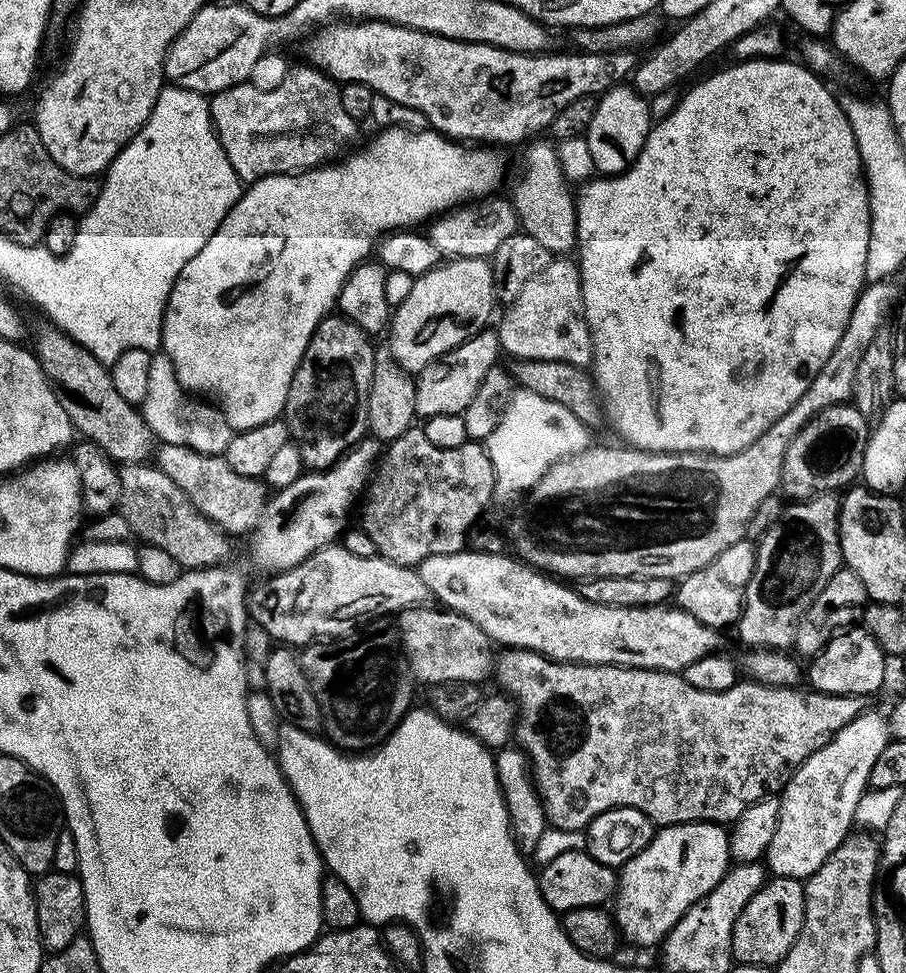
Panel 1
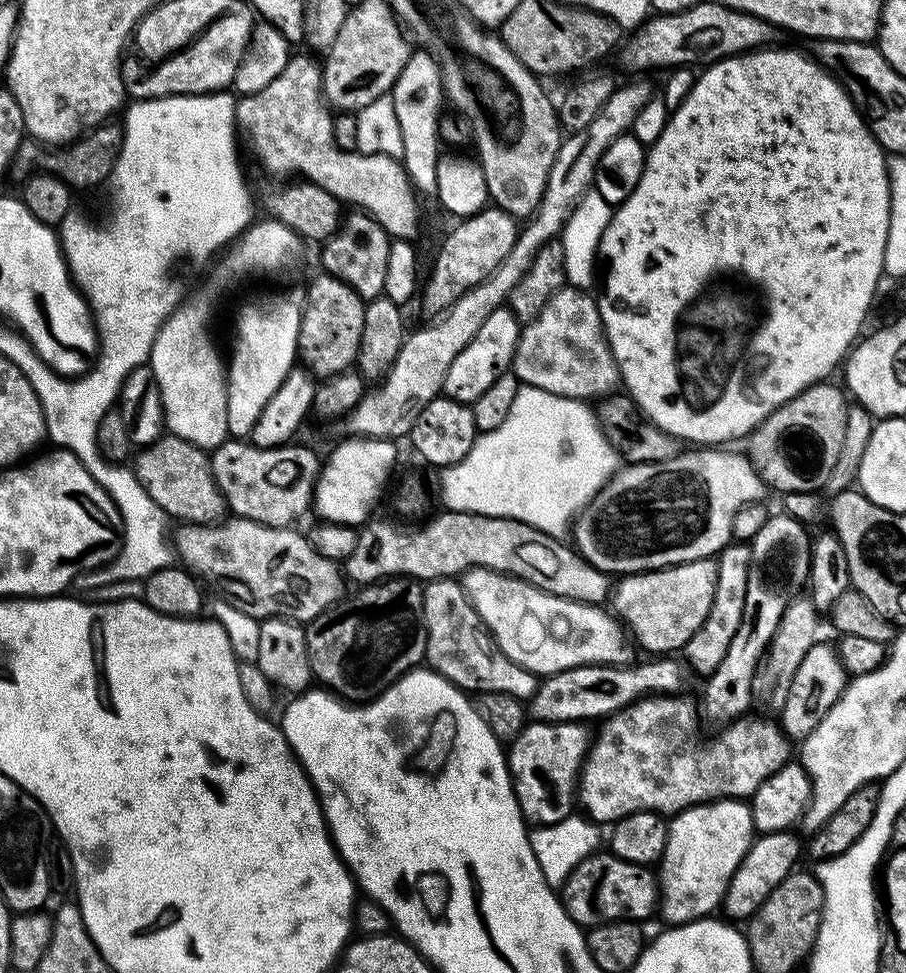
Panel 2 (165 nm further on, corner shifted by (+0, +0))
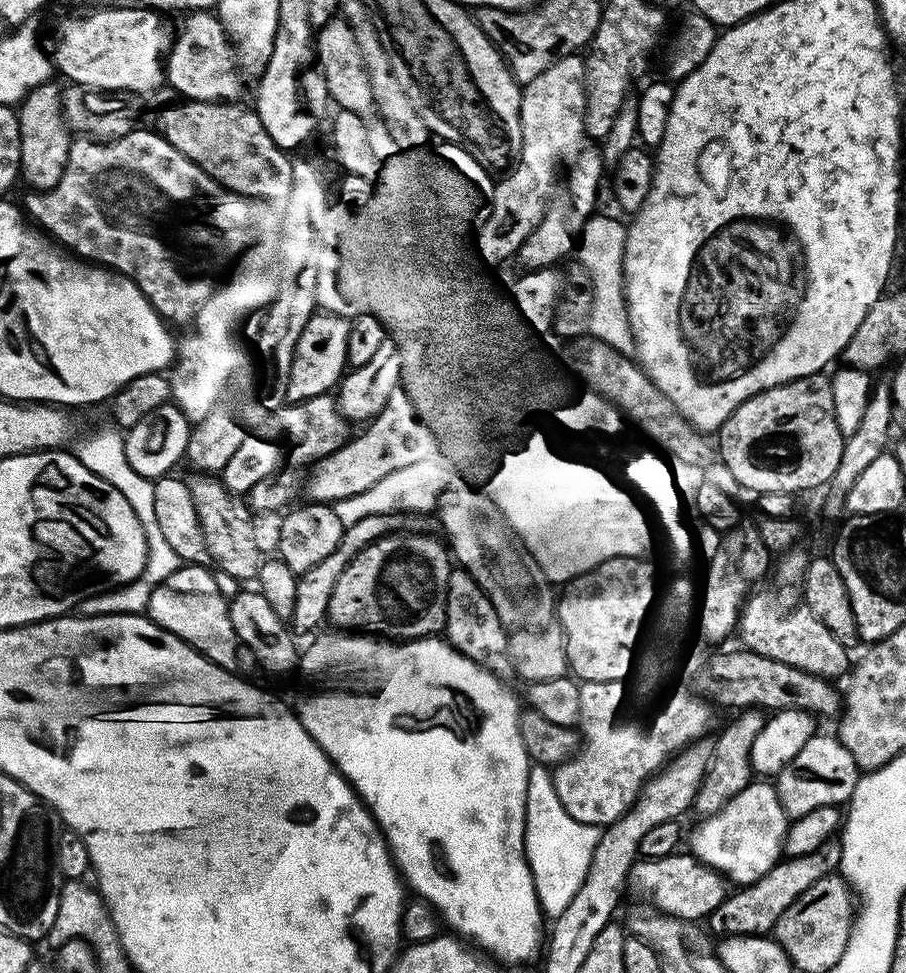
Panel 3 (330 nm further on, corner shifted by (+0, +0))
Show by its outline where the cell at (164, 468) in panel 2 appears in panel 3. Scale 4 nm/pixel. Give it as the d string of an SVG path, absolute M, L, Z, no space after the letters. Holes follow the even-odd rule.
M198 476L202 478L196 479L189 483L190 492L194 500L199 518L199 524L203 533L205 548L211 556L213 565L221 572L229 575L239 582L245 582L252 579L259 573L262 563L262 555L256 542L256 534L251 522L238 510L233 502L235 500L223 483L214 476Z

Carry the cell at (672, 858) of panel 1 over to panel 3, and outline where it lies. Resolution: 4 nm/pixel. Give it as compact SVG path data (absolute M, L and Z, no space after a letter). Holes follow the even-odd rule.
M751 782L742 791L730 798L716 813L705 815L701 824L692 832L691 855L695 856L705 869L721 872L733 880L733 885L743 886L753 884L766 870L770 870L781 859L784 846L784 836L790 827L789 817L784 814L784 807L776 796L775 787L771 783L757 784Z

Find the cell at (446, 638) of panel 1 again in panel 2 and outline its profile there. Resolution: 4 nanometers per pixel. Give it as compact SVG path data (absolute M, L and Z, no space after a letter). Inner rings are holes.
M459 579L430 580L424 584L424 613L426 614L426 664L433 672L468 694L484 692L508 692L516 696L521 702L528 702L539 690L541 677L536 673L518 666L498 646L487 626L482 622L478 610L468 600L464 592L463 583Z

